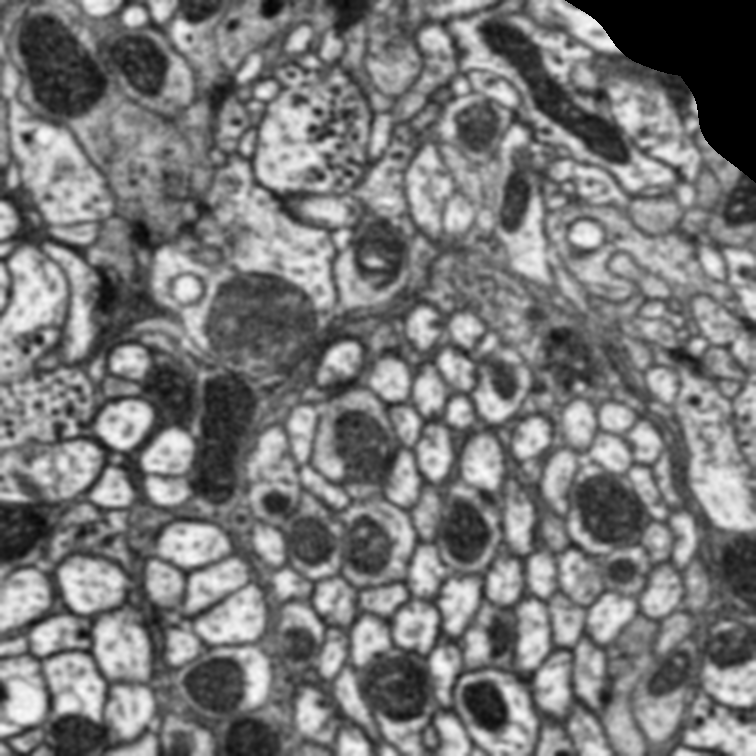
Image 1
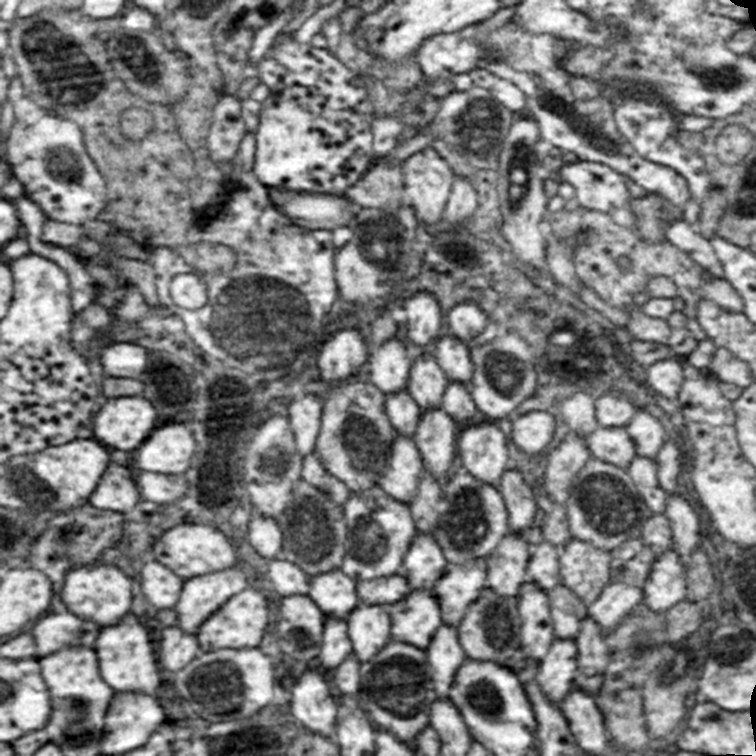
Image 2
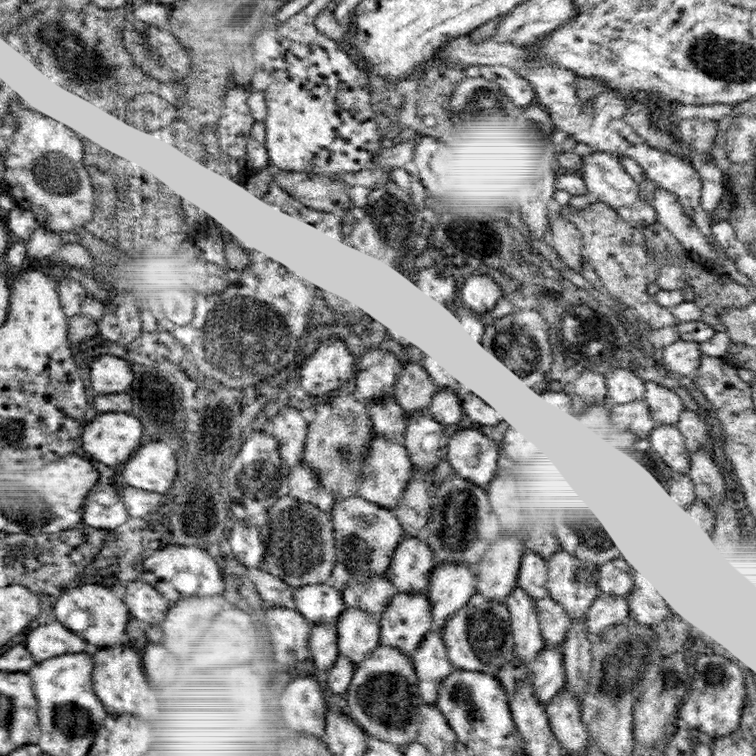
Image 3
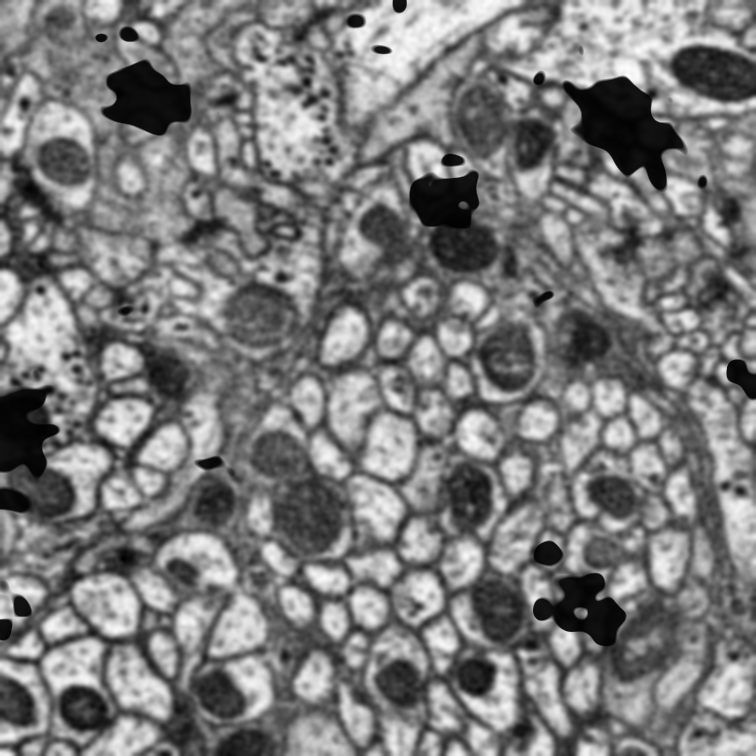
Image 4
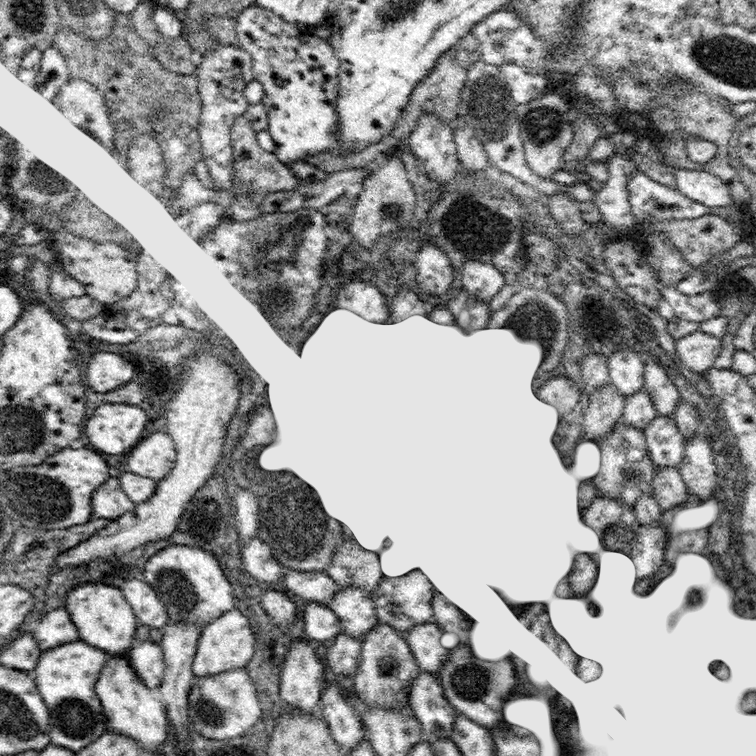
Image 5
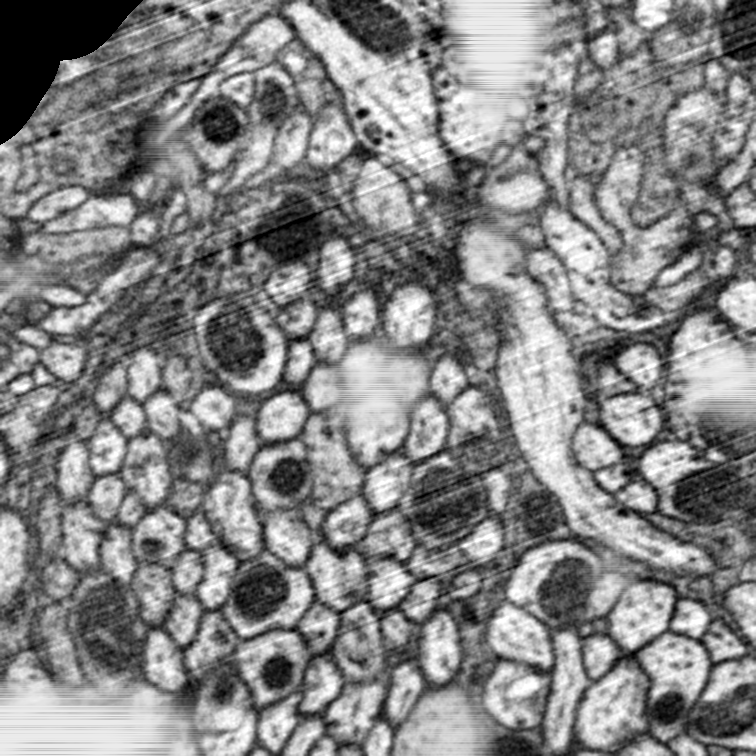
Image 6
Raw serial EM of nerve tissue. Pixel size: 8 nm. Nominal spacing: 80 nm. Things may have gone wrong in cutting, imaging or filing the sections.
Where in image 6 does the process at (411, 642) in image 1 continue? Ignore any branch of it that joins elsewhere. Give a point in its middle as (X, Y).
(340, 578)

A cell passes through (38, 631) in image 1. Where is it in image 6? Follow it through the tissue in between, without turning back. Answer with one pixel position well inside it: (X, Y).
(690, 618)

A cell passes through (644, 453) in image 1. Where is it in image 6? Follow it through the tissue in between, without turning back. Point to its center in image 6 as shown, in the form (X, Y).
(111, 387)

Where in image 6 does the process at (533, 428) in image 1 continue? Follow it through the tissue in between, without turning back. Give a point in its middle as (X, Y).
(214, 409)

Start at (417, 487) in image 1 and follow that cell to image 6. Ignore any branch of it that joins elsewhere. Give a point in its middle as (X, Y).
(376, 425)

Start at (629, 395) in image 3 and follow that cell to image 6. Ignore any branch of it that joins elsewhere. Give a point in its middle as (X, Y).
(143, 369)

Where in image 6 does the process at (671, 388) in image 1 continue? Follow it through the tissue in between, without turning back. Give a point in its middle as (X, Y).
(66, 361)

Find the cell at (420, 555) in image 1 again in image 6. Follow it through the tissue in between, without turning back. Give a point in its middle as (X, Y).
(345, 525)

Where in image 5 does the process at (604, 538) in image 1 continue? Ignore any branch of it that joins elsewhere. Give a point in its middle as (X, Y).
(621, 469)

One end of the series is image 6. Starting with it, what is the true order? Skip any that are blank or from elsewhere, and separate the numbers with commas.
6, 5, 4, 3, 2, 1

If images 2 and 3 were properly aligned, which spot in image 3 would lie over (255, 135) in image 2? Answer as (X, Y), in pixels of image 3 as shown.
(266, 121)

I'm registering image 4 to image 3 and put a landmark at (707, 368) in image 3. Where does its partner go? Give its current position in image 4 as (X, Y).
(694, 385)

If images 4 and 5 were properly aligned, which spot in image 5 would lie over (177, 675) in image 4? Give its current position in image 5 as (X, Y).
(166, 686)

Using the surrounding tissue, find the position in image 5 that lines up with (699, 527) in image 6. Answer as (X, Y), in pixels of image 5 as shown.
(49, 533)

